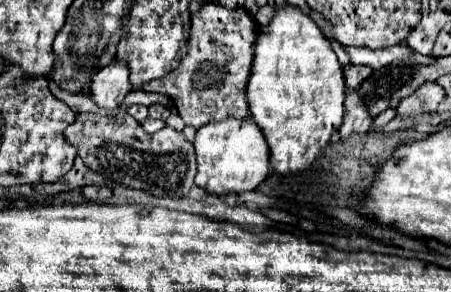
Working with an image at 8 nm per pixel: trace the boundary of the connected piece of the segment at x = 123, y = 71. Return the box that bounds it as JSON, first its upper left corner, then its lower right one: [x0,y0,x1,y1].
[92,60,132,110]

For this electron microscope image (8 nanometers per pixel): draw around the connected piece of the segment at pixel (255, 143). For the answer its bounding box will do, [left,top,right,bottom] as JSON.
[194,118,270,194]

